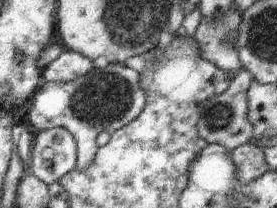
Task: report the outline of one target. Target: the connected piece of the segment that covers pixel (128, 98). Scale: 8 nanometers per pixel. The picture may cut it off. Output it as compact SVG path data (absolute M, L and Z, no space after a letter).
M109 63L104 69L91 69L72 81L46 82L32 96L29 121L37 131L63 127L75 139L78 147L76 169L85 171L96 159L97 137L102 132L113 134L136 119L145 108L146 92L140 85L139 73L121 63Z

